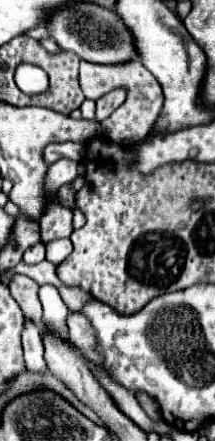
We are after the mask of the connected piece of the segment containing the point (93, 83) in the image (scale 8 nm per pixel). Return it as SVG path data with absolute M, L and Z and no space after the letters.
M81 61L81 69L79 69L79 83L81 83L81 89L83 89L87 99L96 101L101 95L105 95L105 93L109 93L113 89L125 89L127 91L125 105L115 109L115 113L111 117L101 121L103 133L109 139L113 139L115 143L119 143L119 145L137 143L137 141L145 139L149 129L153 127L159 111L161 111L161 103L163 103L163 91L161 91L161 85L157 83L157 79L141 65L141 61L123 63L121 67L105 67L105 65L101 65L99 71L97 69L91 71L89 65L93 65L93 63L83 63Z

